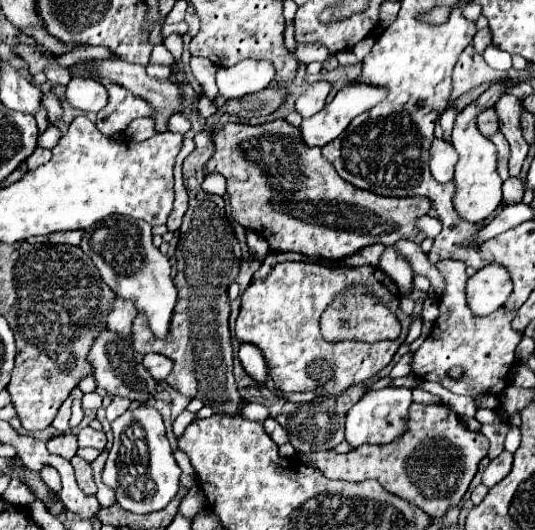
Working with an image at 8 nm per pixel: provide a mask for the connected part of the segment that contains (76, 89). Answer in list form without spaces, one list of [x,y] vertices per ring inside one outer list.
[[[73,77],[67,85],[65,97],[73,107],[85,113],[101,111],[109,99],[105,85],[101,85],[91,77]]]

